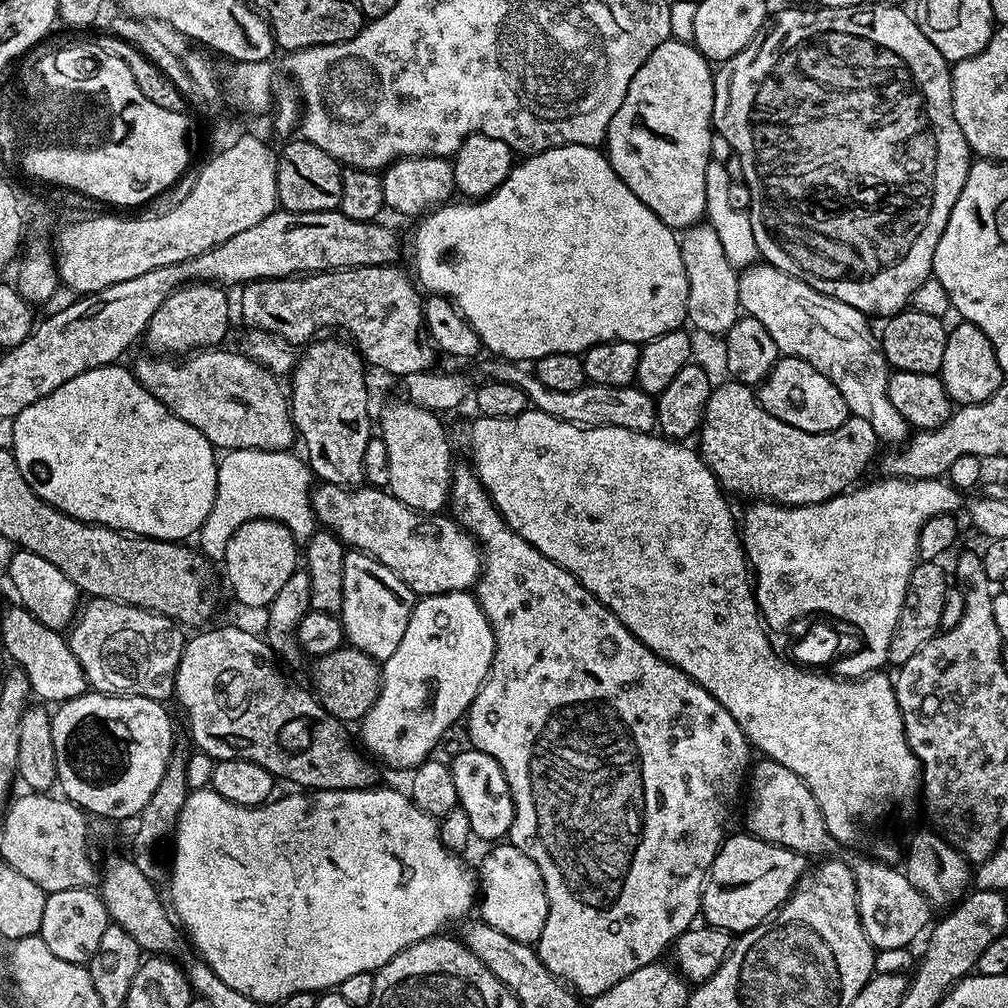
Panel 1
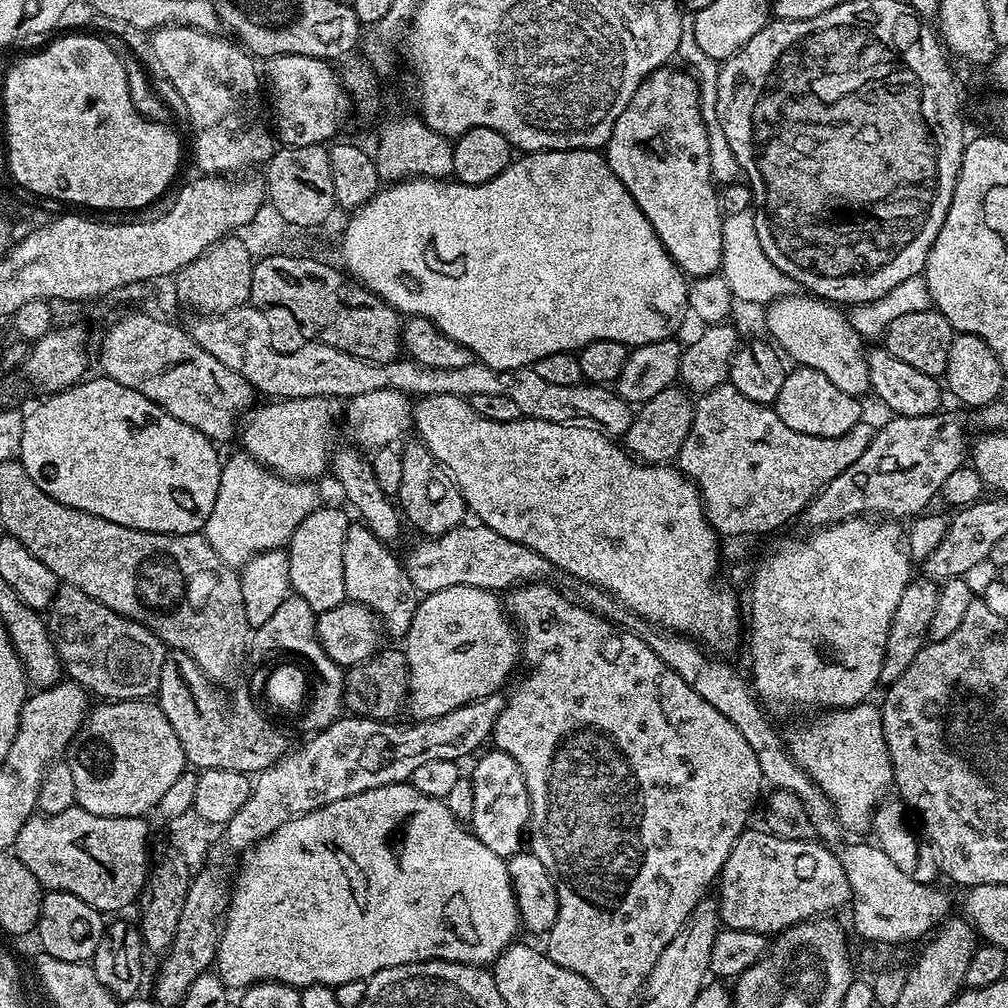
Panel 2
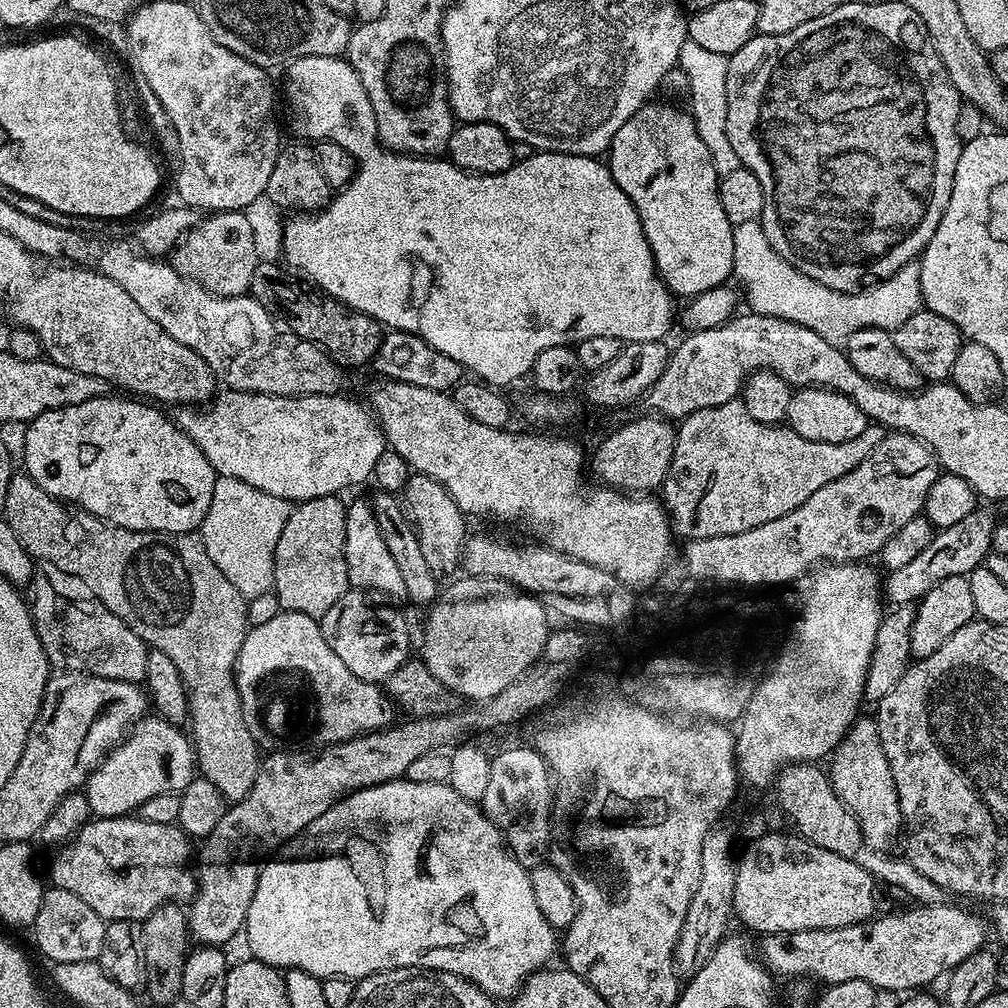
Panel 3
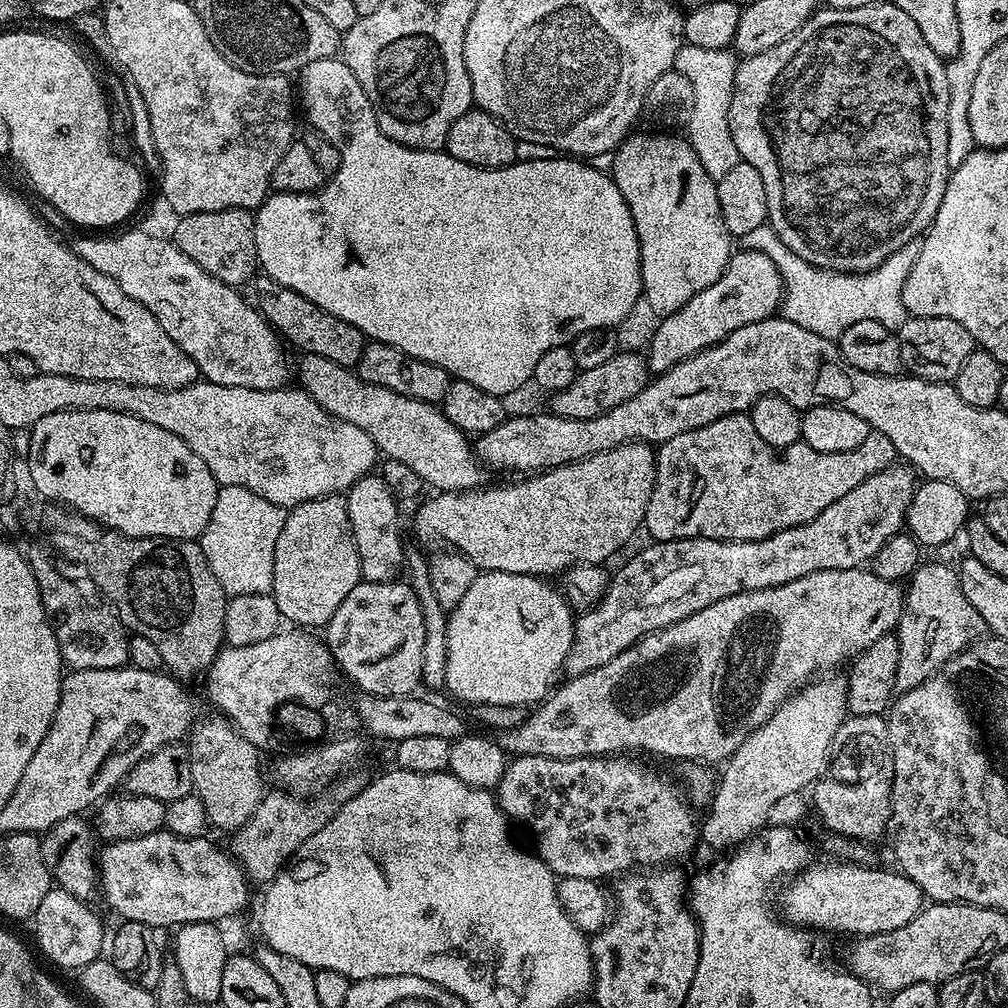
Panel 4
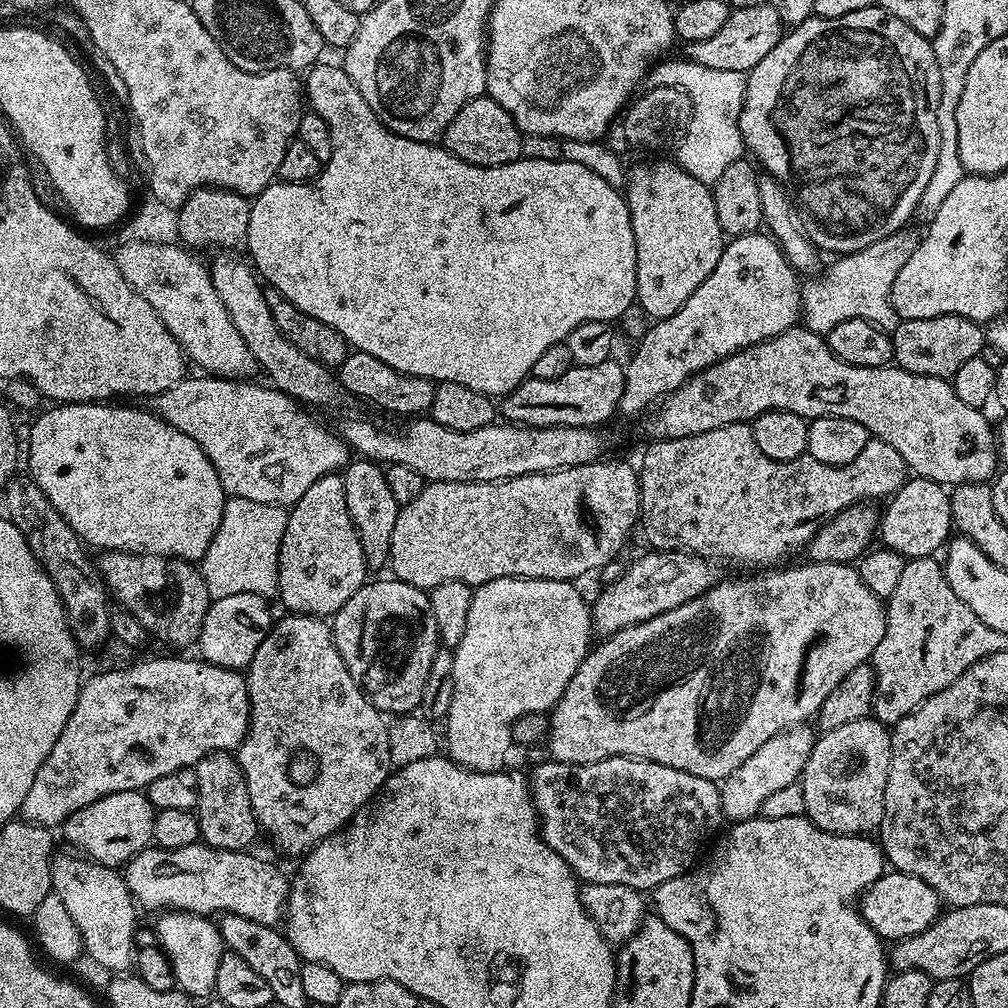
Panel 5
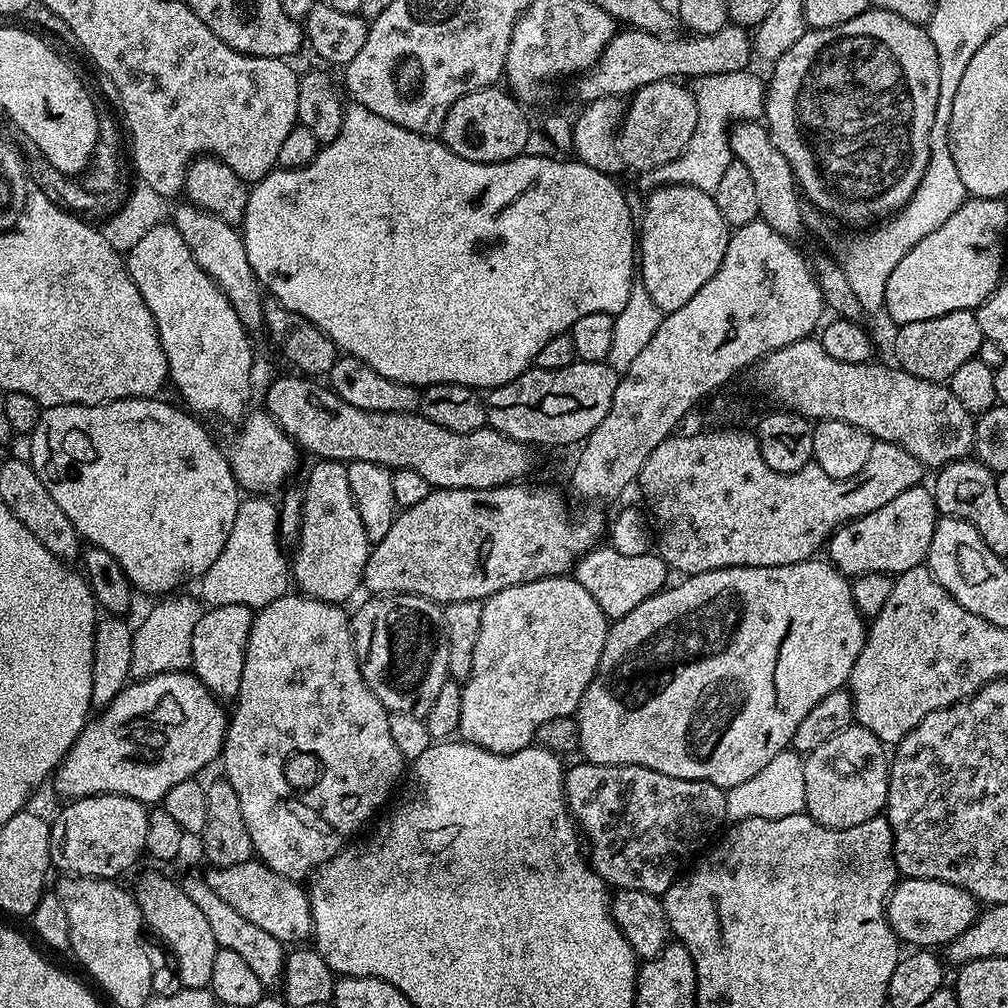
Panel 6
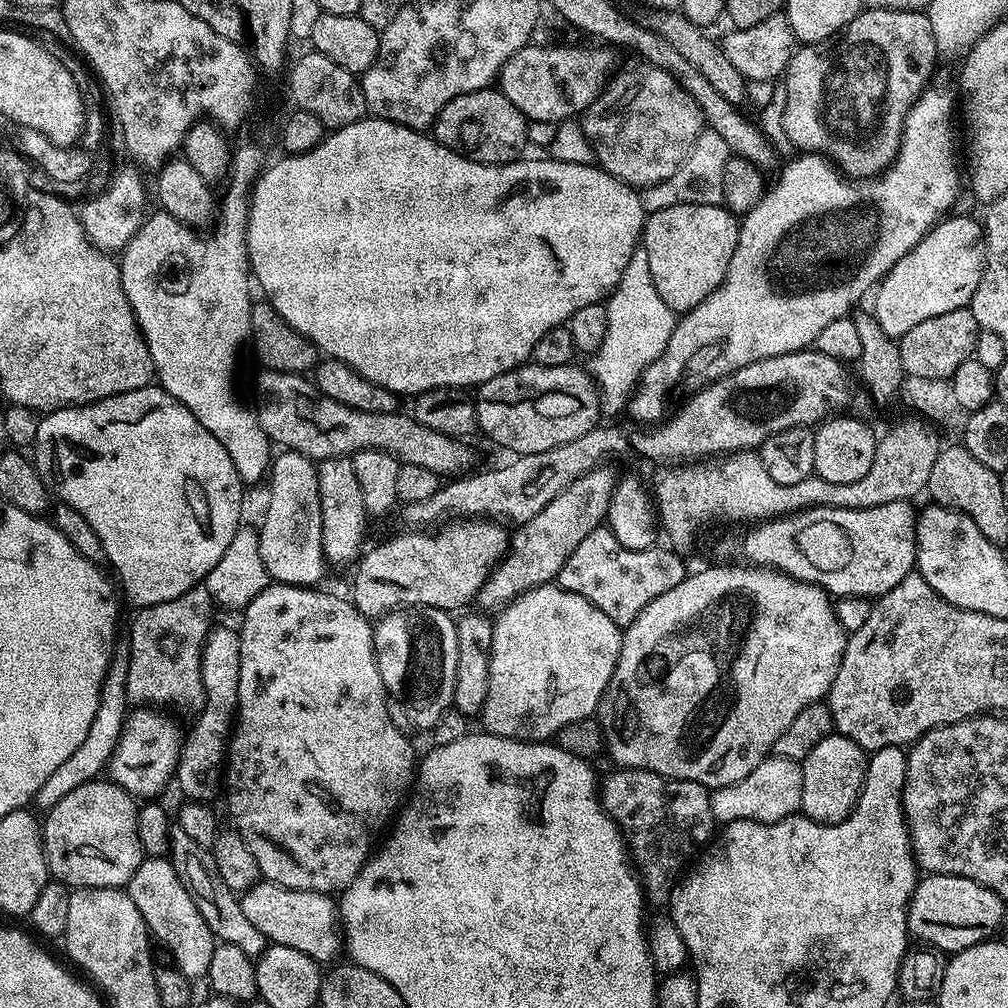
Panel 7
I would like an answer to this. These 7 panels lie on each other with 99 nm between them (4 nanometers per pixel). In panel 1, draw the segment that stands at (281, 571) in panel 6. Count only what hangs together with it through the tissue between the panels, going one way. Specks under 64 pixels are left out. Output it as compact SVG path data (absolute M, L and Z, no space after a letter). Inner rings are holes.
M240 448L229 449L219 459L214 506L210 506L210 514L206 514L206 522L198 533L199 551L209 561L223 561L234 530L251 520L277 520L297 538L307 538L318 530L316 512L312 509L314 477L307 463L297 456L291 451Z

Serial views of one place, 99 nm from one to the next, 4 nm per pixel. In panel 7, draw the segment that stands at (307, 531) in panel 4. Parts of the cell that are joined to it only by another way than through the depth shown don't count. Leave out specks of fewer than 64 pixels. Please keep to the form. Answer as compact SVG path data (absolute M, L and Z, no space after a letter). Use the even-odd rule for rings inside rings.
M339 456L319 461L316 464L316 470L318 494L322 506L322 546L324 547L325 561L329 565L348 563L351 565L361 555L362 549L365 547L364 527L370 523L370 517L364 511L362 490L358 487L354 466L349 457Z

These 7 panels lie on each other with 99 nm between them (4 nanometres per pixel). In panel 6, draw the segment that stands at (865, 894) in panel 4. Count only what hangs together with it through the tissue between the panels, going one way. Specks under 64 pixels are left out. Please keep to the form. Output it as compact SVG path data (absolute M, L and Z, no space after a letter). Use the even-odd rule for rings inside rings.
M901 879L888 895L888 921L896 931L896 939L920 950L936 950L946 946L976 921L978 901L966 890L941 880Z

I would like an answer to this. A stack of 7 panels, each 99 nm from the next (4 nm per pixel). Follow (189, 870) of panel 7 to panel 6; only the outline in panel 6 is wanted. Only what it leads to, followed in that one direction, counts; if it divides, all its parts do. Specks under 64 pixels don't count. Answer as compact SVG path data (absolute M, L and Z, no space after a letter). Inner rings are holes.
M188 876L182 880L182 887L186 898L190 898L190 902L194 902L198 906L198 910L202 910L202 915L206 917L206 923L210 925L210 931L214 933L217 949L234 950L234 954L239 954L250 965L250 971L258 977L258 982L262 982L264 989L279 989L284 978L286 955L284 943L278 938L274 938L274 934L266 934L266 930L254 926L254 922L246 922L246 918L242 918L242 914L238 914L238 910L234 910L234 906L229 906L208 885L207 879L200 877L199 880L196 876Z

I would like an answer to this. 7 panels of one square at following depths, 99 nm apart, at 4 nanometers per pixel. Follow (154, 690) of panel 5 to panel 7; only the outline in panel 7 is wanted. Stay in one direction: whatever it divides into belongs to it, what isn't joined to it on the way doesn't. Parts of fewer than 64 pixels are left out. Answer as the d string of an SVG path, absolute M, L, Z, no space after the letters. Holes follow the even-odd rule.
M140 706L127 713L124 728L114 746L106 772L113 784L122 786L134 798L156 798L173 779L176 764L180 760L182 732L168 716L152 706Z

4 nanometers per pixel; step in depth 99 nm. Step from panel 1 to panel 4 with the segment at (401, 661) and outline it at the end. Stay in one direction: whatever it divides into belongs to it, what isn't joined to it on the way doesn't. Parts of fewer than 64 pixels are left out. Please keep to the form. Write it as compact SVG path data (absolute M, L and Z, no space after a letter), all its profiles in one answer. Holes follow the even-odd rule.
M481 571L471 582L469 590L462 600L448 612L446 626L446 688L452 691L460 700L465 700L468 706L474 704L493 704L494 706L536 706L541 703L557 687L564 671L566 654L574 638L574 610L564 599L563 591L559 587L551 588L551 583L545 582L538 576L523 576L513 572L485 572Z

